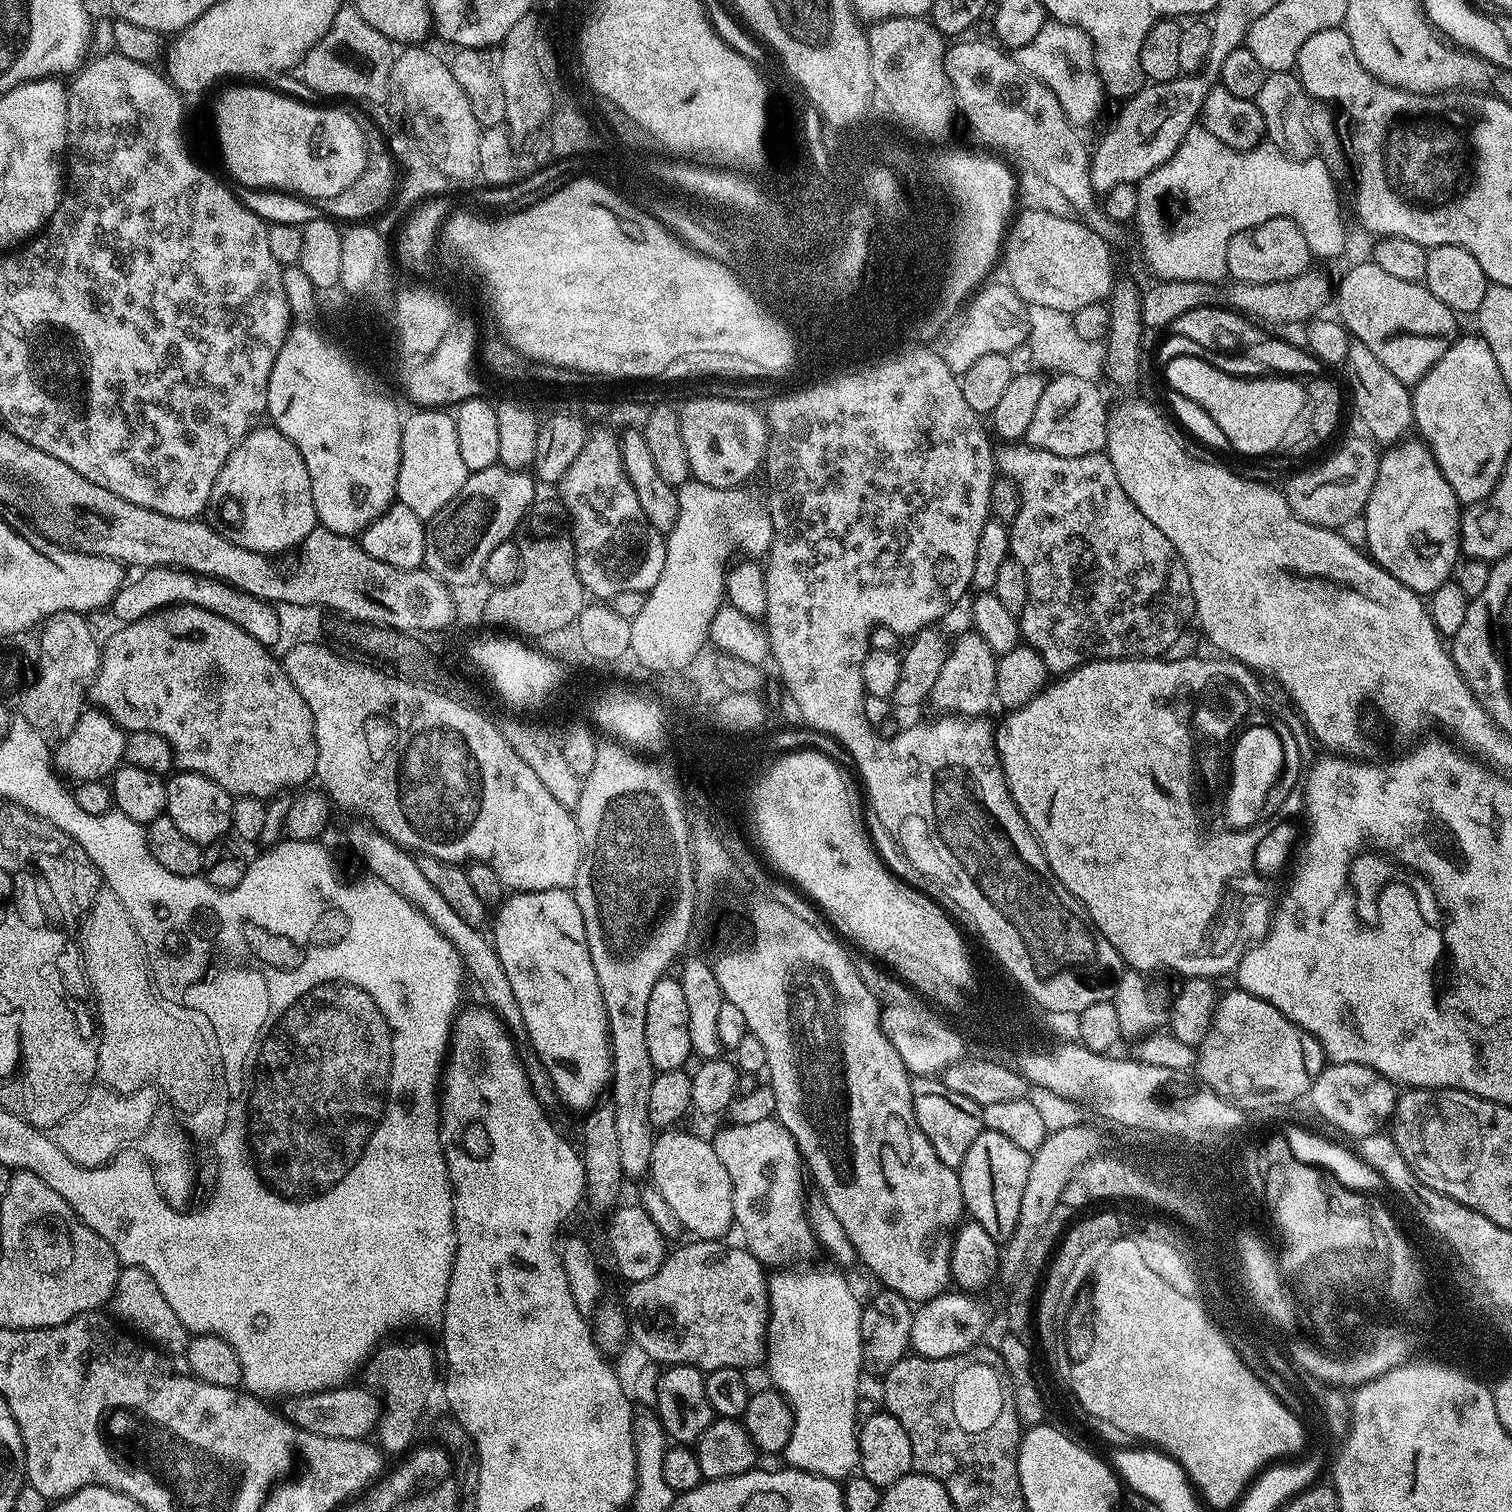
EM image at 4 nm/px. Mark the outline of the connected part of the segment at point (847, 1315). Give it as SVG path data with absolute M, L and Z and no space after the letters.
M808 1268L805 1272L786 1272L790 1270L776 1270L776 1272L767 1277L767 1291L768 1291L768 1339L766 1341L766 1369L768 1368L768 1376L772 1379L771 1387L775 1389L775 1391L779 1392L781 1396L787 1400L790 1407L792 1407L792 1417L794 1418L794 1426L792 1427L792 1433L790 1434L790 1442L786 1445L783 1450L782 1456L783 1459L786 1458L788 1460L787 1463L791 1465L791 1467L798 1468L802 1472L812 1472L815 1476L825 1476L826 1478L830 1478L831 1480L835 1480L837 1482L843 1481L845 1478L851 1477L853 1473L857 1471L858 1465L860 1463L860 1442L858 1439L858 1416L856 1420L856 1375L861 1375L862 1365L864 1363L864 1351L862 1350L862 1346L860 1345L860 1312L858 1311L858 1304L856 1308L856 1296L852 1293L852 1288L847 1284L846 1281L843 1280L842 1277L839 1276L841 1273L839 1271L836 1272L819 1272L816 1268Z

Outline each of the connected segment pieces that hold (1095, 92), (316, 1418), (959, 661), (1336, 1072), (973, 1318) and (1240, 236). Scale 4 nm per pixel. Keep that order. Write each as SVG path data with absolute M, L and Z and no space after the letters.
M1053 20L1045 21L1034 41L1013 49L1012 57L1016 65L1052 90L1072 127L1088 126L1099 116L1106 93L1096 73L1095 48L1092 47L1091 37L1080 28Z
M352 1386L329 1388L326 1392L307 1392L305 1396L287 1397L283 1401L283 1415L289 1423L310 1434L329 1436L335 1440L364 1440L367 1432L377 1427L382 1408L377 1397L365 1387L348 1387Z
M969 634L958 637L942 674L938 674L938 682L934 682L930 704L940 712L960 712L956 714L964 718L983 717L984 711L996 700L997 659L996 653L986 646L983 636Z
M1329 1063L1313 1079L1310 1089L1310 1101L1316 1107L1317 1114L1338 1131L1353 1138L1377 1135L1383 1129L1380 1127L1391 1121L1397 1099L1397 1085L1381 1072L1361 1064Z
M945 1290L934 1299L923 1301L912 1314L911 1351L926 1358L950 1358L977 1347L988 1328L988 1316L972 1296L975 1295L964 1290Z
M1285 216L1270 218L1234 234L1226 246L1228 276L1241 284L1274 284L1294 280L1309 271L1308 263L1313 263L1313 260L1306 234L1302 234L1299 226Z

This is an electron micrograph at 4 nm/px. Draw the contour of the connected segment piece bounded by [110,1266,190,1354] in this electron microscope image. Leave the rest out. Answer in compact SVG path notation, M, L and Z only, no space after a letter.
M121 1267L120 1277L110 1301L111 1308L113 1312L111 1315L121 1325L127 1326L133 1333L139 1334L149 1345L155 1346L159 1351L165 1354L187 1353L190 1339L188 1328L182 1322L182 1318L178 1318L178 1314L174 1314L174 1309L170 1307L170 1302L166 1302L162 1290L158 1290L158 1282L154 1282L154 1278L150 1278L150 1274L146 1270Z

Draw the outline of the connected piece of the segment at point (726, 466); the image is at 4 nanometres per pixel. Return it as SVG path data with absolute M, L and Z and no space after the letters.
M696 396L693 400L688 400L684 405L679 405L680 425L682 426L682 442L686 446L686 458L690 458L690 470L692 471L691 479L702 482L706 486L714 486L715 488L738 488L747 485L748 479L755 474L756 471L761 471L762 465L765 463L768 455L768 421L756 408L751 408L748 404L743 404L740 400L723 400L720 396Z

